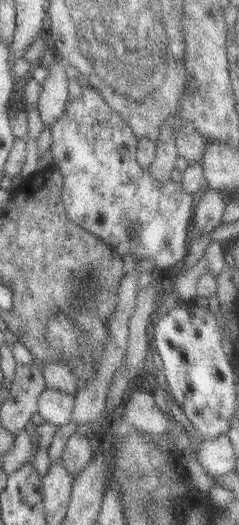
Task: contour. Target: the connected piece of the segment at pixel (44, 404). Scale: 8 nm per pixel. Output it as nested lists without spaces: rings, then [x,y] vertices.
[[[44,388],[39,395],[36,411],[50,425],[64,425],[70,419],[73,395],[58,389]]]

